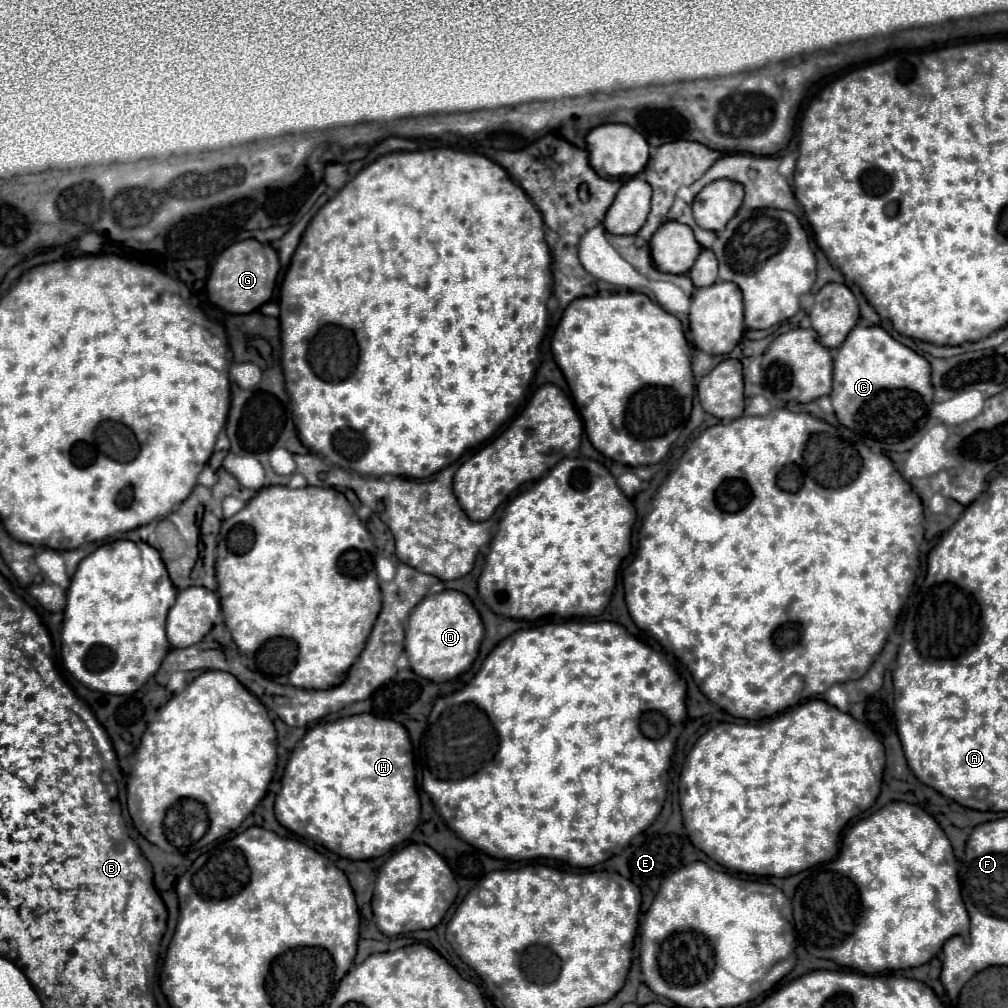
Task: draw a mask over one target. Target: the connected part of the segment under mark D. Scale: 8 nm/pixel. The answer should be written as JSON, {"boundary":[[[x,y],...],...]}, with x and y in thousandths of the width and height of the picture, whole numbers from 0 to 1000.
{"boundary":[[[452,585],[423,591],[407,609],[403,623],[403,649],[409,665],[429,677],[444,677],[462,667],[474,651],[480,621],[466,593]]]}

